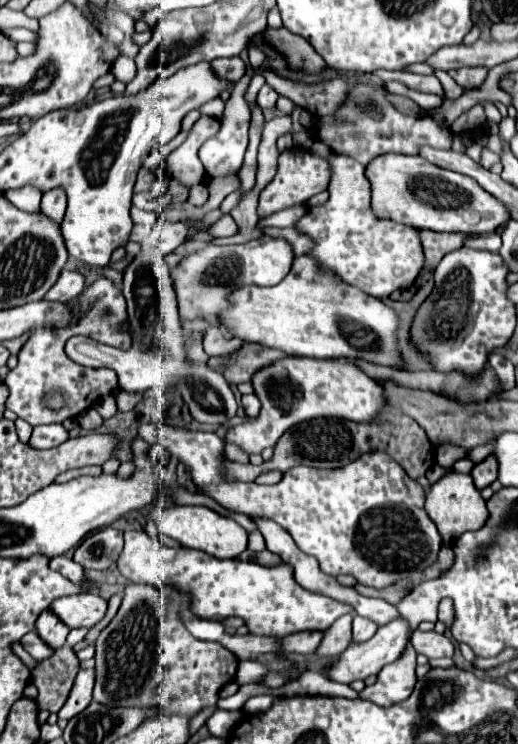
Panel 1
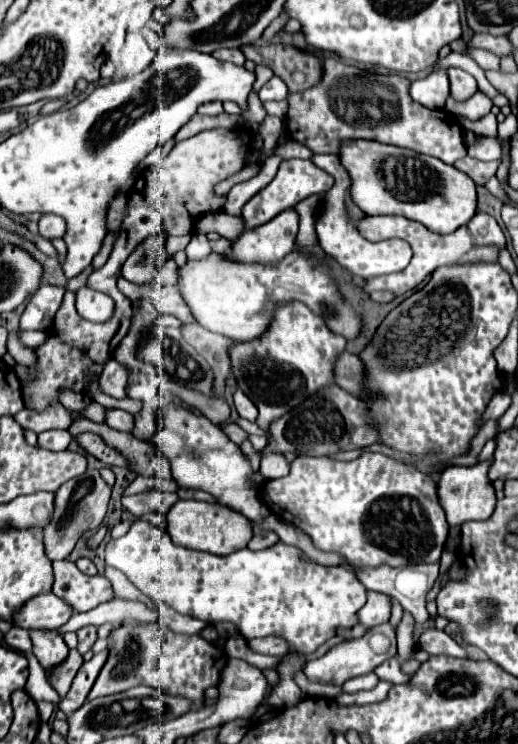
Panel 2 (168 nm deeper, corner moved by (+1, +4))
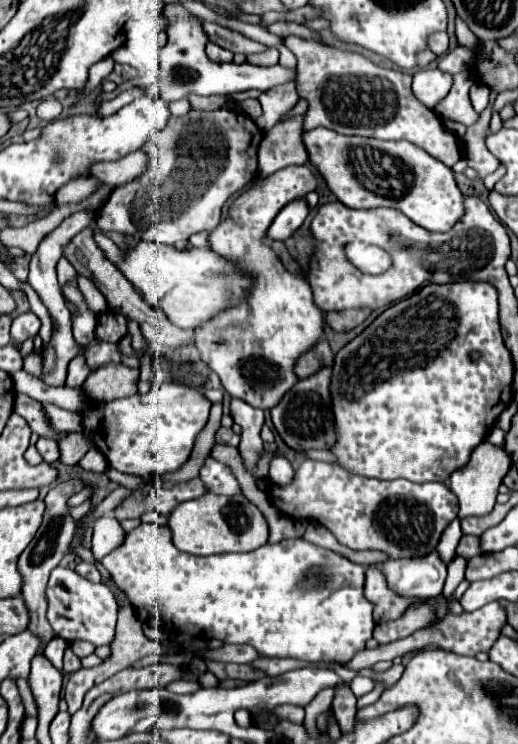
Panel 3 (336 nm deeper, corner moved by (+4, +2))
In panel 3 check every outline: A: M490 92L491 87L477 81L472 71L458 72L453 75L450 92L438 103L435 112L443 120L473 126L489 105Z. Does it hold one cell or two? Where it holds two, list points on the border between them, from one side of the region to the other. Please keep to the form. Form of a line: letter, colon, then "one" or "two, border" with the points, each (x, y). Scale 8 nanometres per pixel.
A: two, border (476, 80), (469, 88), (468, 96), (471, 105), (479, 113)

